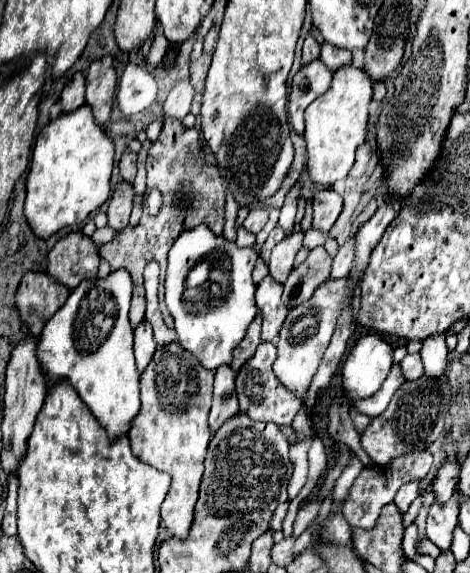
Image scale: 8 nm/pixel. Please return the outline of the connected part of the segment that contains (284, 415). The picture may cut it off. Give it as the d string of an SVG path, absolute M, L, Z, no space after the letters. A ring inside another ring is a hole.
M261 343L255 357L249 359L249 363L245 363L245 367L241 367L241 371L235 379L237 395L239 395L239 403L241 403L241 413L253 421L271 421L277 425L291 425L297 411L301 409L301 401L293 393L285 391L281 387L281 383L277 383L277 377L273 375L273 369L271 369L275 355L277 353L275 353L273 343Z

